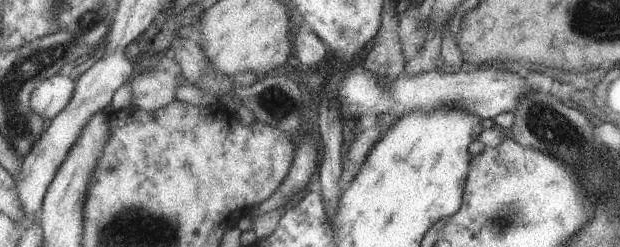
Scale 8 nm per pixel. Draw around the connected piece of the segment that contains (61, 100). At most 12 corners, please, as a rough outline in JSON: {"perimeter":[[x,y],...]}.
{"perimeter":[[54,75],[33,90],[31,109],[52,121],[77,83]]}

